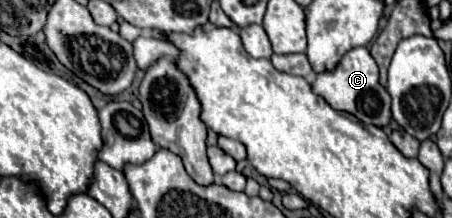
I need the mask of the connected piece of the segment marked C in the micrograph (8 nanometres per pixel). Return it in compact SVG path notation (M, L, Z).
M364 46L348 50L334 70L318 72L312 82L312 90L318 96L322 96L332 108L346 110L346 112L354 114L358 120L362 120L364 124L374 124L374 126L384 128L386 124L392 122L390 94L386 92L384 86L380 86L378 66L376 66L372 54L368 52L368 48L364 48Z

